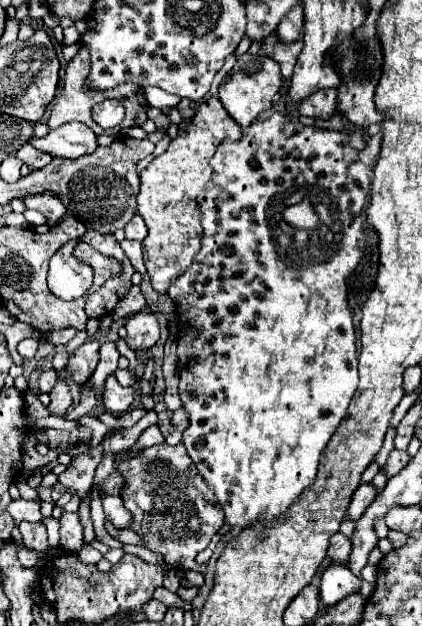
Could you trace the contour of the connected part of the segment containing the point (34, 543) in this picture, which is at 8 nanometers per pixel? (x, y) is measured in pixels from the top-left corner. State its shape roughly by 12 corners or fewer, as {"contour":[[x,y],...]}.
{"contour":[[21,522],[19,532],[29,550],[45,552],[43,524]]}

